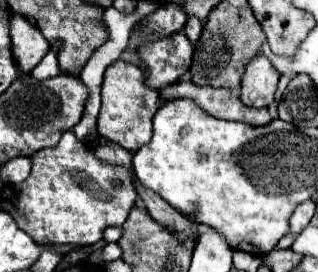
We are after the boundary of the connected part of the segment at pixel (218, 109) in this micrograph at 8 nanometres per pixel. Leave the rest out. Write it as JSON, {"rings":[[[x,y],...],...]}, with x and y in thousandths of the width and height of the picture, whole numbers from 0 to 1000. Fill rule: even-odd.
{"rings":[[[563,298],[531,313],[513,335],[513,364],[557,364],[557,357],[601,357],[638,408],[682,438],[714,445],[758,445],[777,460],[840,460],[858,430],[840,401],[783,401],[758,386],[758,364],[739,335],[714,327],[670,327],[670,320],[619,320],[601,298]]]}

